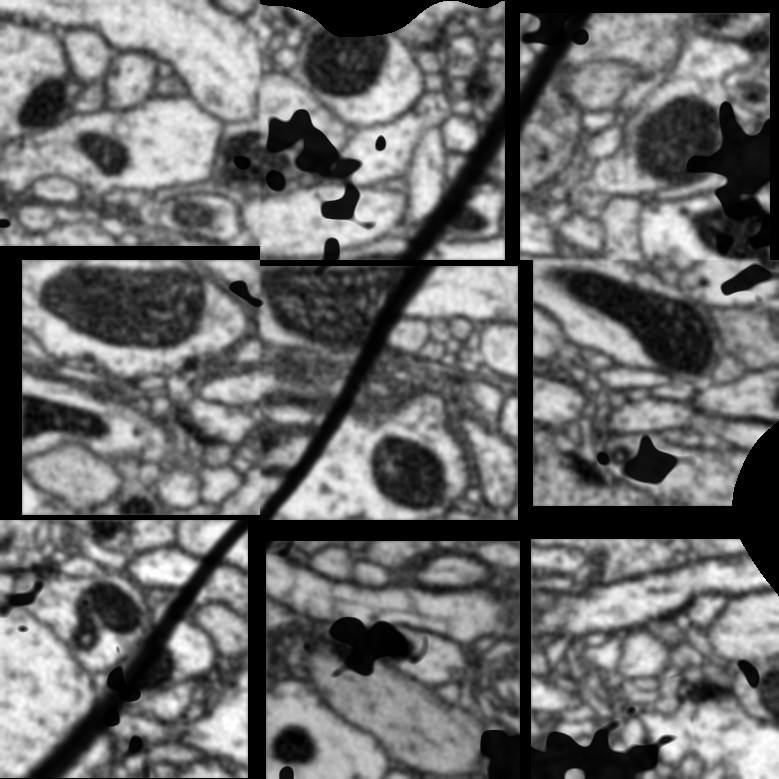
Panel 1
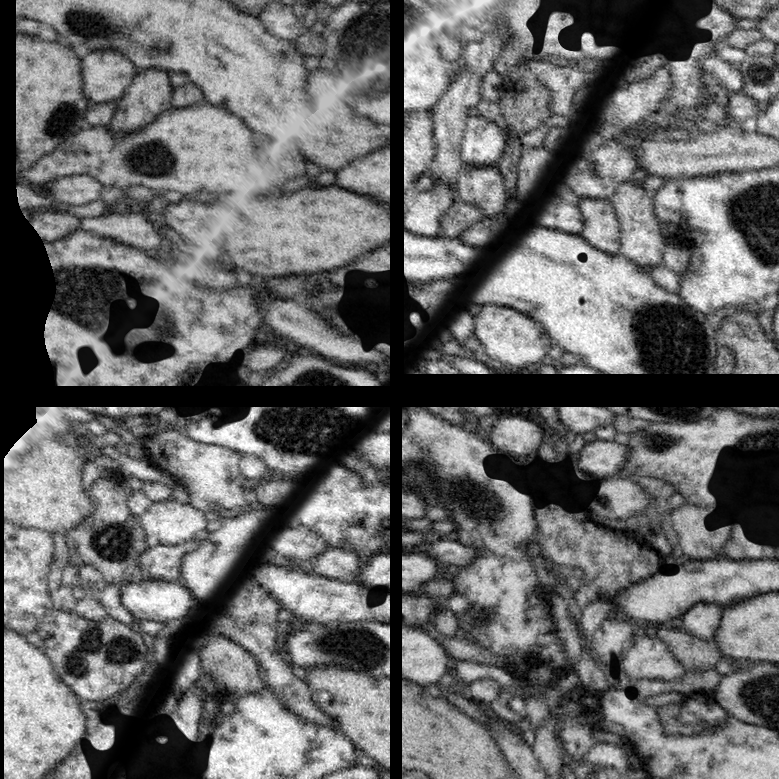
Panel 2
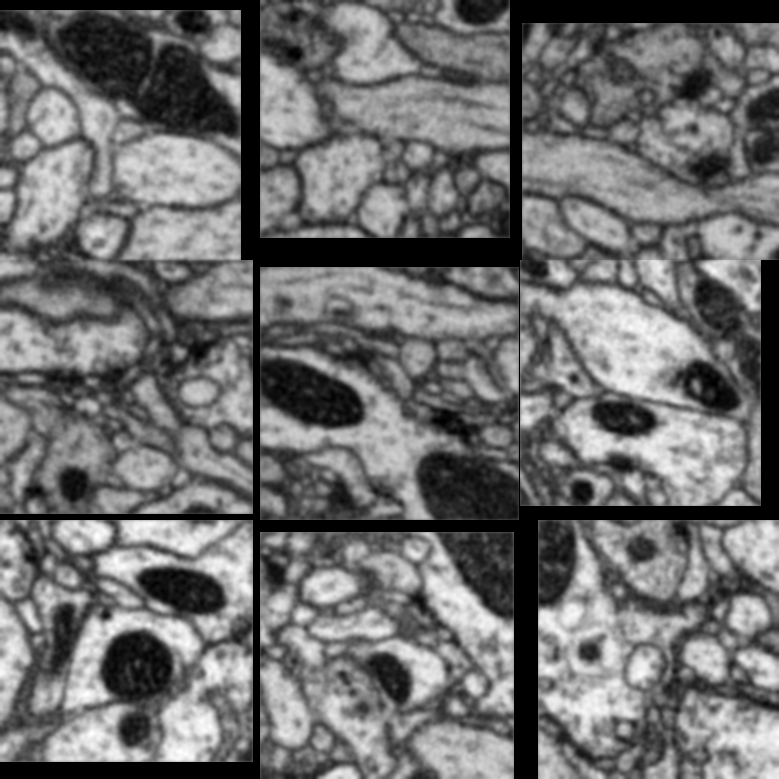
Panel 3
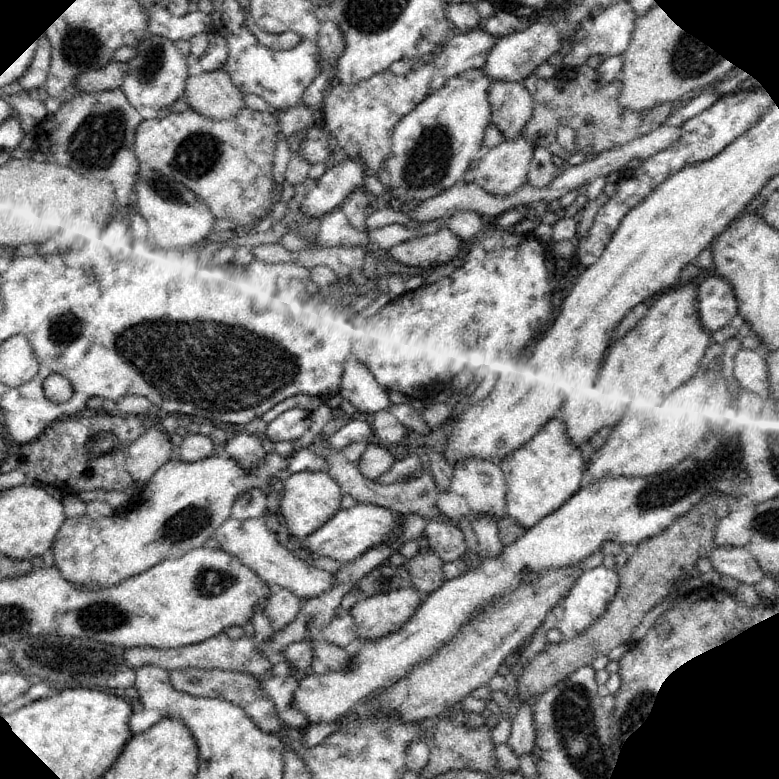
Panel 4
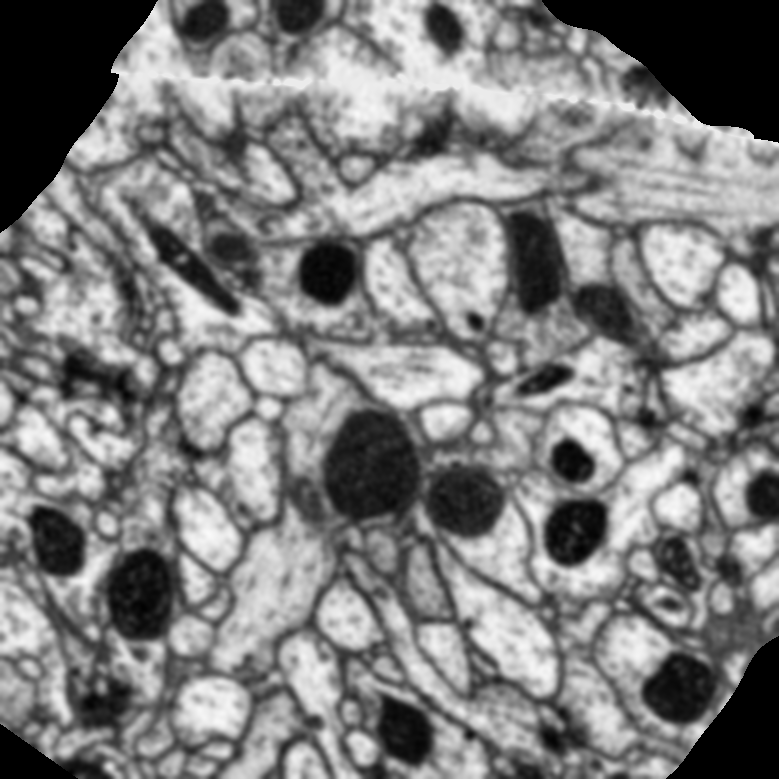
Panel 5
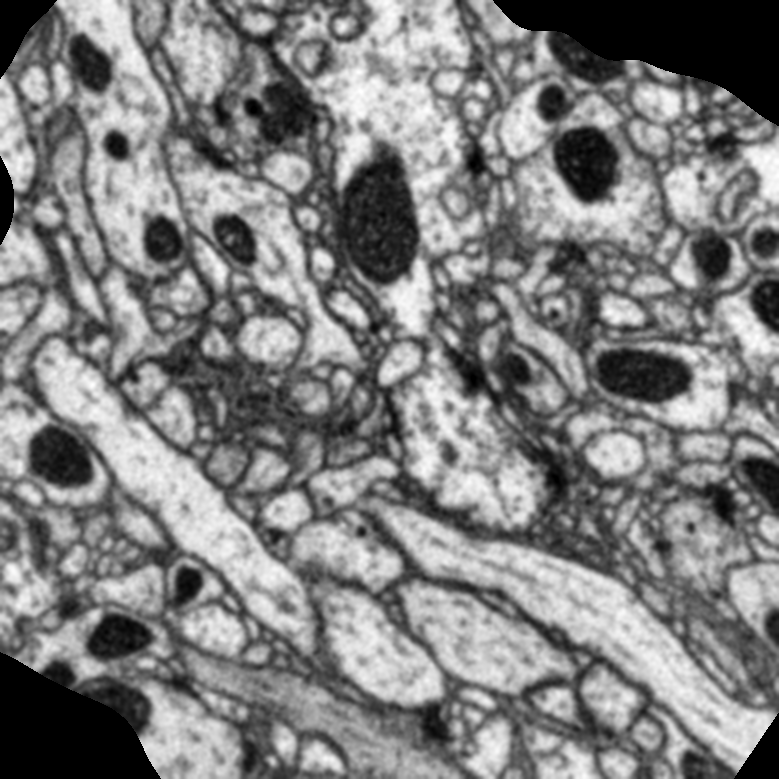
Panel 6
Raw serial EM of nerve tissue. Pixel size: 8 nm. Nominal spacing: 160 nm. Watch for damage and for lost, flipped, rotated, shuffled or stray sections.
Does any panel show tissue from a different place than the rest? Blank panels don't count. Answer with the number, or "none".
5

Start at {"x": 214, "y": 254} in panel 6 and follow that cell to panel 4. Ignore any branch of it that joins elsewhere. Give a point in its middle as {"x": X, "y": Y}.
{"x": 254, "y": 545}

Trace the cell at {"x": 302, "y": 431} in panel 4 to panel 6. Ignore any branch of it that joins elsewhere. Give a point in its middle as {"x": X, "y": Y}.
{"x": 350, "y": 310}

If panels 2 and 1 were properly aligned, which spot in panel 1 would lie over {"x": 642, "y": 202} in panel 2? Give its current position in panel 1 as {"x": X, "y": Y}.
{"x": 632, "y": 227}

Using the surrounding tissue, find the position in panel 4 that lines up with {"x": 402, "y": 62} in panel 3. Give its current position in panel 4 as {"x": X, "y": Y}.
{"x": 581, "y": 620}

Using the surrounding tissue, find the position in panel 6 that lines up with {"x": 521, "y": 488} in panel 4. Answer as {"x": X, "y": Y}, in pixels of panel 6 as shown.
{"x": 316, "y": 546}

